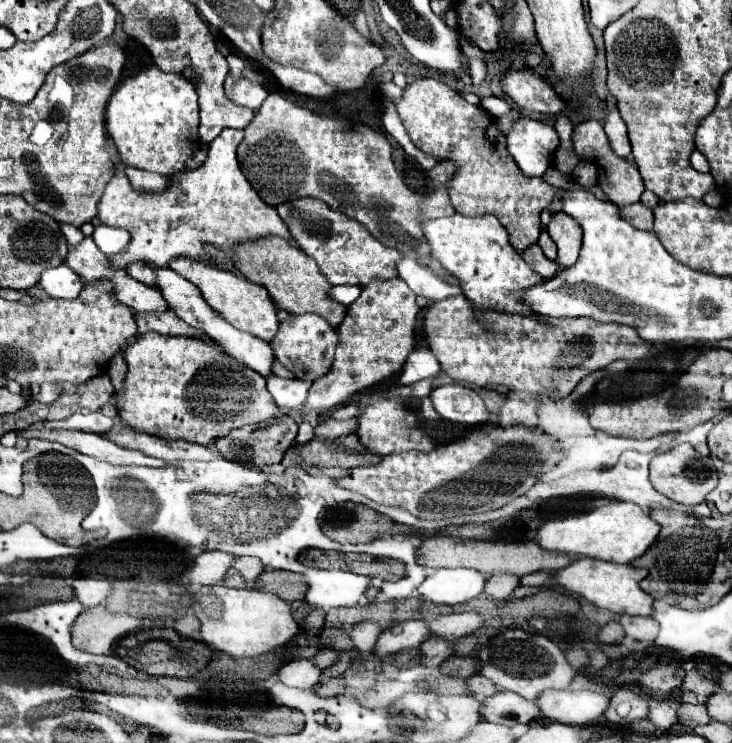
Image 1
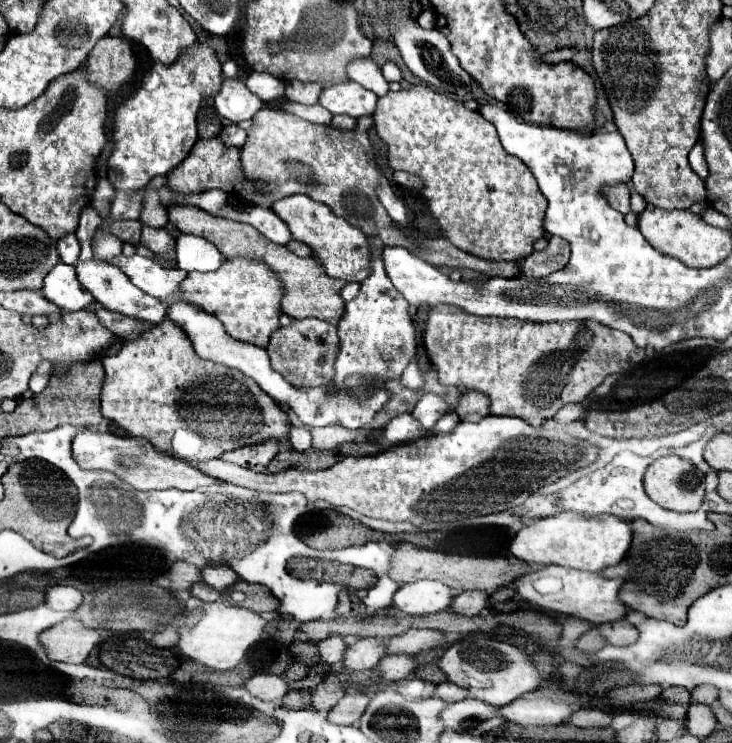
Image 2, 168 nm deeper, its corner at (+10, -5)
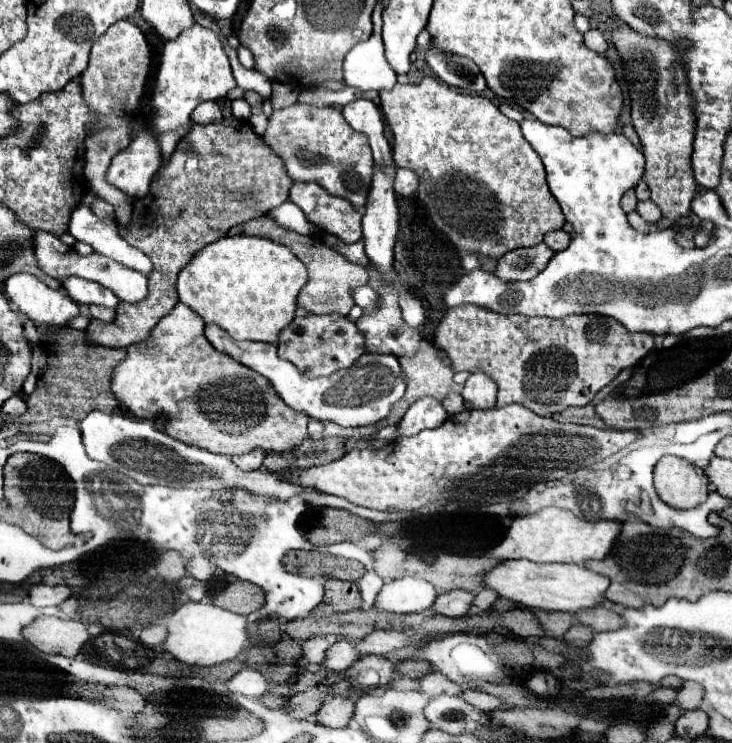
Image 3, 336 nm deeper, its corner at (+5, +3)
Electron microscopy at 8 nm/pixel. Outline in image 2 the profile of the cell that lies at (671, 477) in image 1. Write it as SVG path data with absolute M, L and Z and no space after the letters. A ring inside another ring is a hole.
M666 456L648 466L644 476L644 488L646 494L666 510L696 512L704 500L704 474L688 460L682 460L678 456Z

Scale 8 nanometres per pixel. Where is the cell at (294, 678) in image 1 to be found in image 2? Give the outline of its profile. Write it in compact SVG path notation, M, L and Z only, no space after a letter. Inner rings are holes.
M254 674L252 678L248 678L244 682L244 690L248 690L252 696L260 698L260 700L280 700L288 690L288 682L282 676L274 676L274 674Z

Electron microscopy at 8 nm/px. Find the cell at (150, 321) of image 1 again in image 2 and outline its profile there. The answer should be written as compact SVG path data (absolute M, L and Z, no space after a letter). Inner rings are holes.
M106 308L96 310L96 318L100 320L100 324L104 324L104 328L108 328L112 334L116 334L122 340L134 340L146 330L146 326L142 322L132 320L118 312L110 312Z

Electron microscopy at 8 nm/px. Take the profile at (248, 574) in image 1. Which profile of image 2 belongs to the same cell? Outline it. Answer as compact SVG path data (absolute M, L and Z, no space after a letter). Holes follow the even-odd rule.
M206 566L200 570L200 578L204 584L208 584L220 592L230 588L238 580L236 572L228 566Z

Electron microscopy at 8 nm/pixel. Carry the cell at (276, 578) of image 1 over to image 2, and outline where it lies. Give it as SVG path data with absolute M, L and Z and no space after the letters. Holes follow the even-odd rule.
M238 580L234 586L232 586L232 592L242 592L244 594L244 600L240 602L242 608L248 608L256 614L262 614L262 612L274 612L278 608L278 600L270 594L270 590L266 586L260 586L260 584L248 584L248 582L242 582Z

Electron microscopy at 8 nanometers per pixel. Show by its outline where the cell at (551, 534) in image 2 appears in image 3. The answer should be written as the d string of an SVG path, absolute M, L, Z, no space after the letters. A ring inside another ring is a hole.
M543 508L531 516L519 516L511 522L505 538L497 544L489 556L497 560L511 558L527 558L533 562L573 562L585 564L589 560L601 560L613 548L613 540L617 540L617 532L621 532L621 522L615 520L597 520L587 522L577 518L573 512L563 508Z

